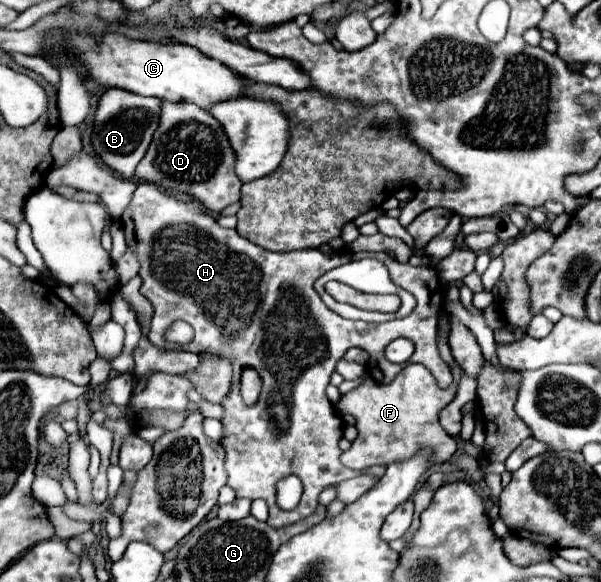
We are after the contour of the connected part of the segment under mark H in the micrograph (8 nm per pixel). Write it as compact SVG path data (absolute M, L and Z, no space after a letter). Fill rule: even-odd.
M147 182L137 186L123 212L123 232L127 246L133 248L135 244L139 256L139 276L143 280L141 294L155 308L149 342L161 350L173 350L175 344L165 342L163 332L171 322L185 320L195 330L191 352L211 352L233 360L231 394L223 402L227 484L239 498L263 498L269 506L267 524L273 528L285 528L311 516L323 488L361 474L345 468L339 460L343 454L339 448L343 422L325 394L325 386L343 352L353 346L367 350L366 371L382 384L389 384L405 364L423 364L435 376L439 388L447 388L453 382L451 370L441 360L435 342L437 318L443 302L443 290L435 268L399 264L385 252L337 250L333 256L327 256L321 250L269 252L241 238L237 230L221 228L197 200L177 200L173 194L161 192ZM357 256L377 256L383 260L391 280L415 296L417 306L407 318L385 324L353 322L341 318L323 304L313 290L313 282L327 270ZM277 304L283 304L283 316L269 316ZM401 336L415 344L415 354L405 364L391 364L385 358L385 346ZM243 368L255 368L263 378L261 396L253 406L247 406L239 394ZM289 474L299 476L305 490L295 510L281 510L275 502L275 484Z

